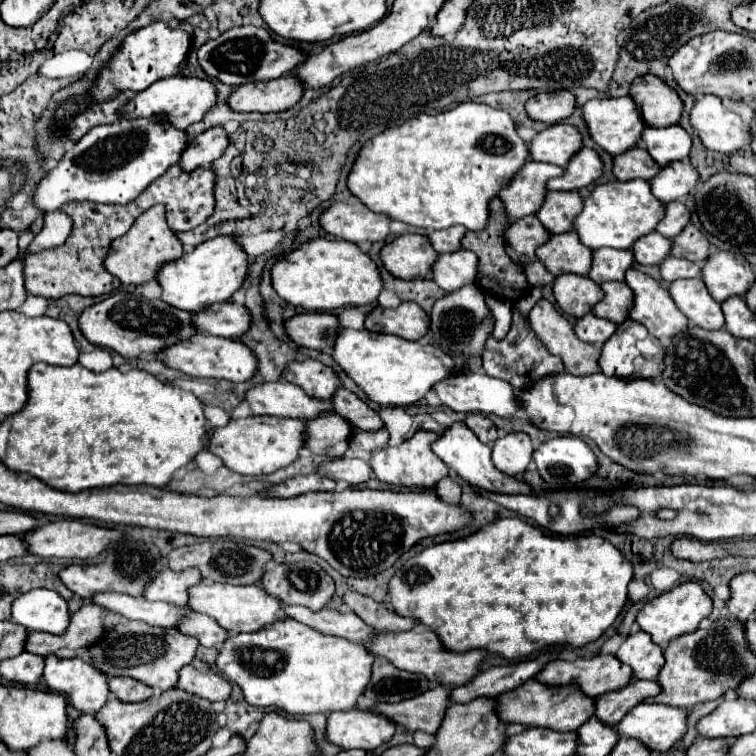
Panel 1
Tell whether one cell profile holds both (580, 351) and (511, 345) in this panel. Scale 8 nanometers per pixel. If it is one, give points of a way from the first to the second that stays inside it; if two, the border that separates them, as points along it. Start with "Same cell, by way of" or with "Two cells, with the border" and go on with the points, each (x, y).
Two cells, with the border (527, 316), (530, 326), (540, 337), (540, 340), (544, 342), (548, 352), (562, 359), (564, 366), (566, 366), (566, 371)

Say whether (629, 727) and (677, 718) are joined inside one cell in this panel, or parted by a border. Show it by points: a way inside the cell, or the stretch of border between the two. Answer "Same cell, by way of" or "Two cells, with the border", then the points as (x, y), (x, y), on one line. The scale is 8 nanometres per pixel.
Same cell, by way of (675, 720)

